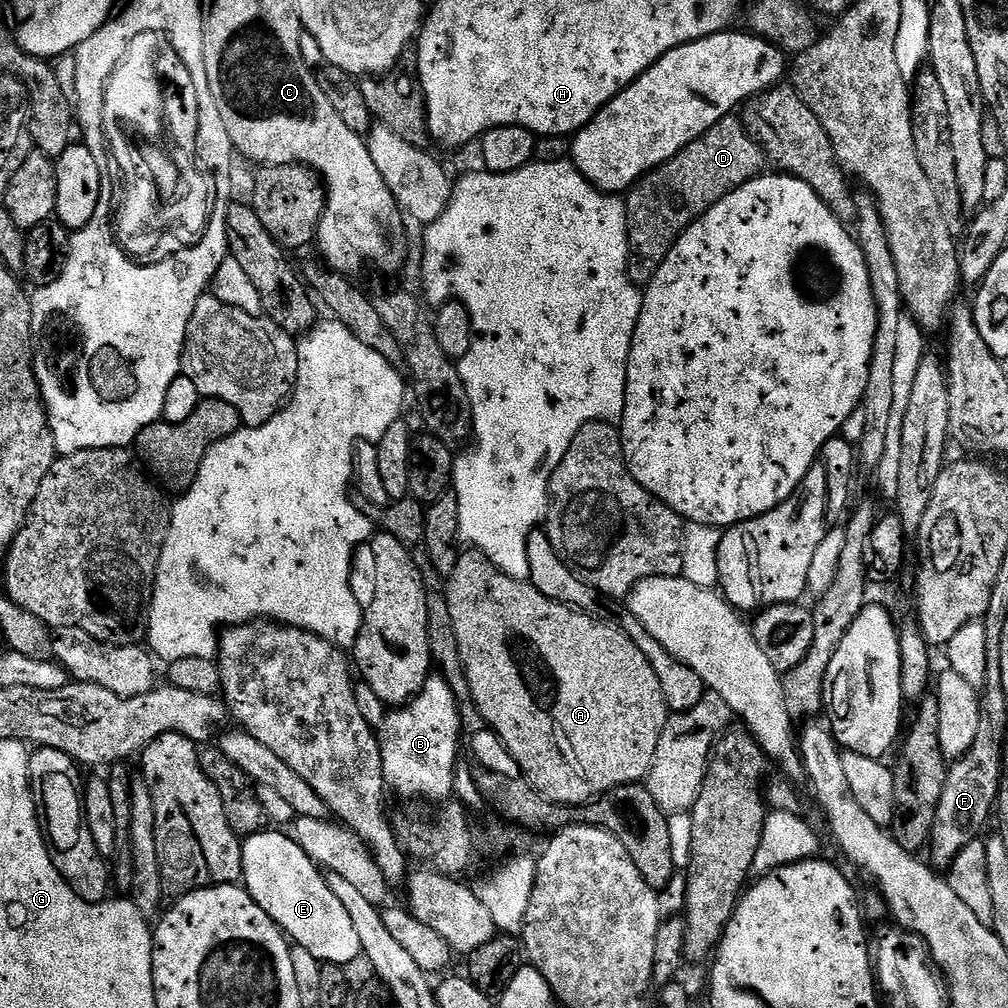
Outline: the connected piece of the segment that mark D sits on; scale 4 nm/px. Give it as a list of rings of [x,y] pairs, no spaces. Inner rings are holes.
[[[733,114],[710,126],[706,134],[690,142],[674,158],[636,181],[626,193],[630,282],[647,286],[685,230],[702,218],[710,206],[722,202],[735,188],[755,180],[765,168],[766,157],[760,143],[748,133],[743,119]]]

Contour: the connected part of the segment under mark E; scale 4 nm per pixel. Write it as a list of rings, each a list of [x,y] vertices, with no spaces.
[[[265,830],[257,835],[247,837],[241,848],[243,850],[243,877],[242,882],[258,906],[265,910],[288,938],[295,944],[302,946],[318,958],[321,963],[330,963],[349,967],[350,963],[360,960],[363,952],[358,934],[354,931],[354,922],[346,911],[346,906],[335,897],[330,890],[327,877],[306,854],[291,835],[284,835],[280,830]]]

